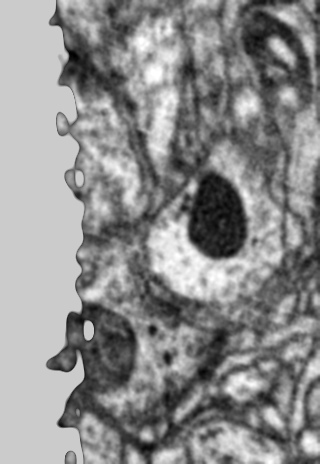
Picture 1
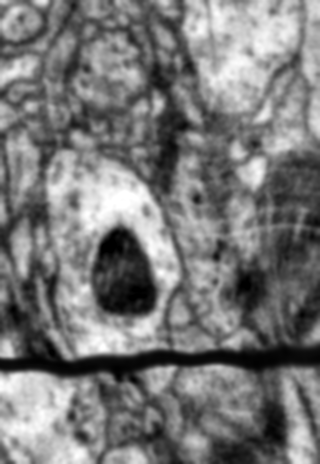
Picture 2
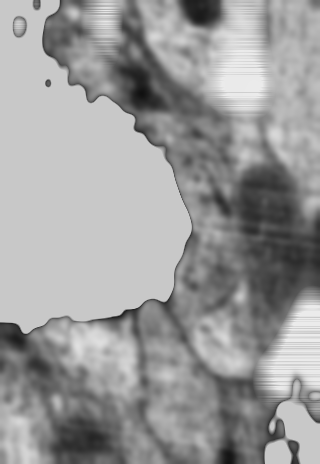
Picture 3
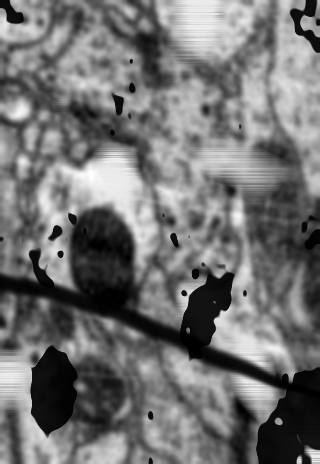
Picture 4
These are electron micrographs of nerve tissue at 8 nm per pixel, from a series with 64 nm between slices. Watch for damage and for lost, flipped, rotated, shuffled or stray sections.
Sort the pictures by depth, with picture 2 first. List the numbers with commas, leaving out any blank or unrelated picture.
2, 3, 4, 1

